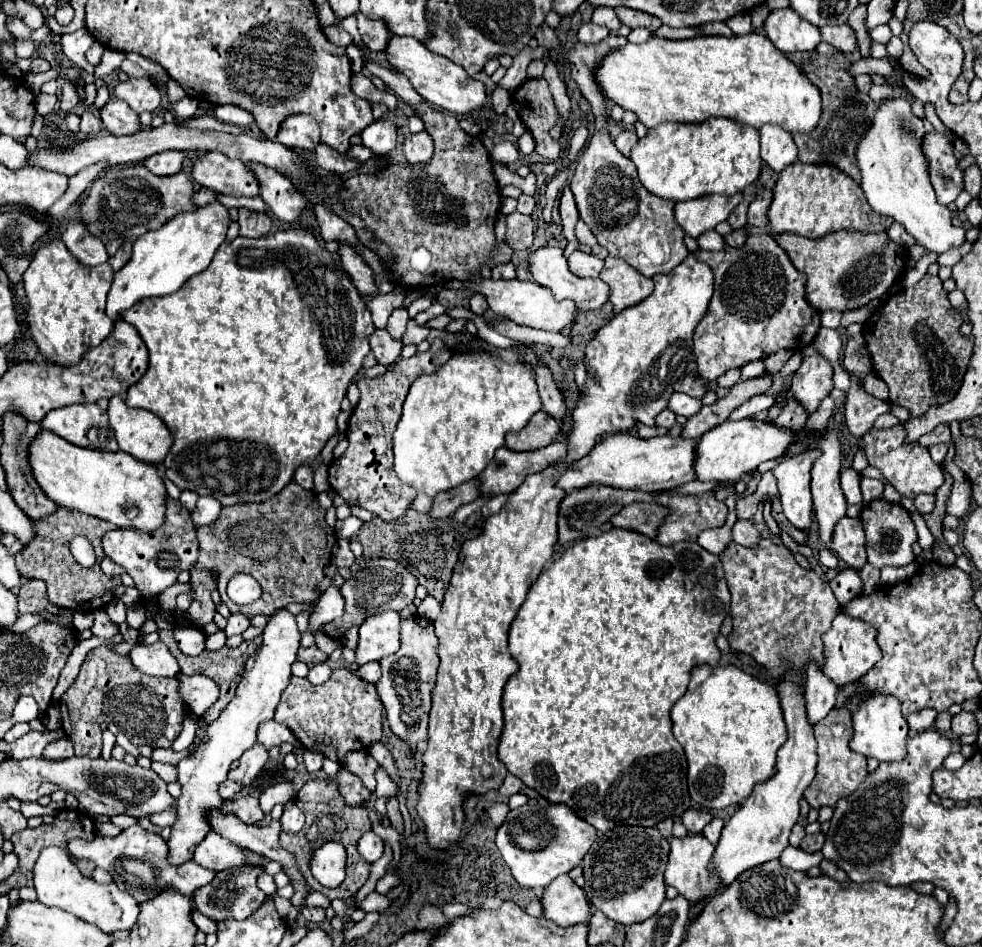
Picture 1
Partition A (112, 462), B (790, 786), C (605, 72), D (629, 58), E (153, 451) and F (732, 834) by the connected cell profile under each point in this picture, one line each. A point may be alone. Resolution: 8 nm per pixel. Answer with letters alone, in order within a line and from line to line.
A
B F
C D
E

